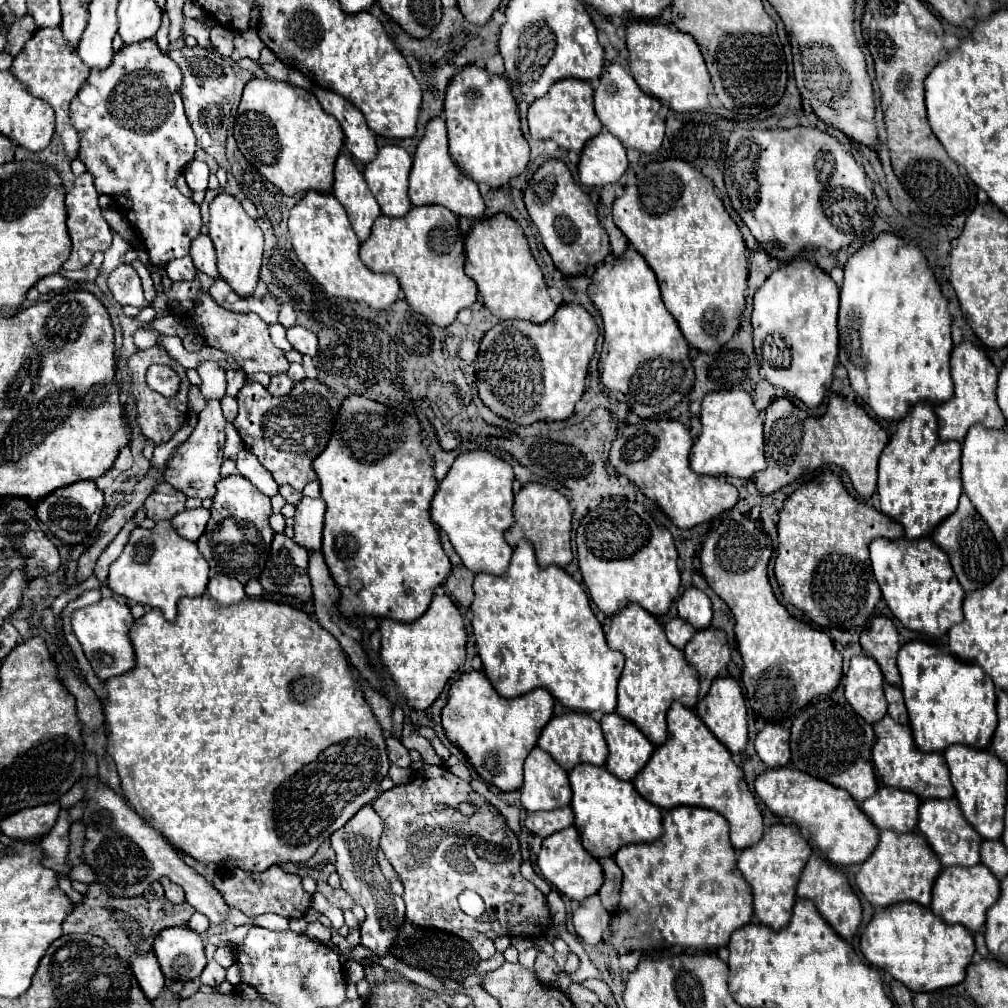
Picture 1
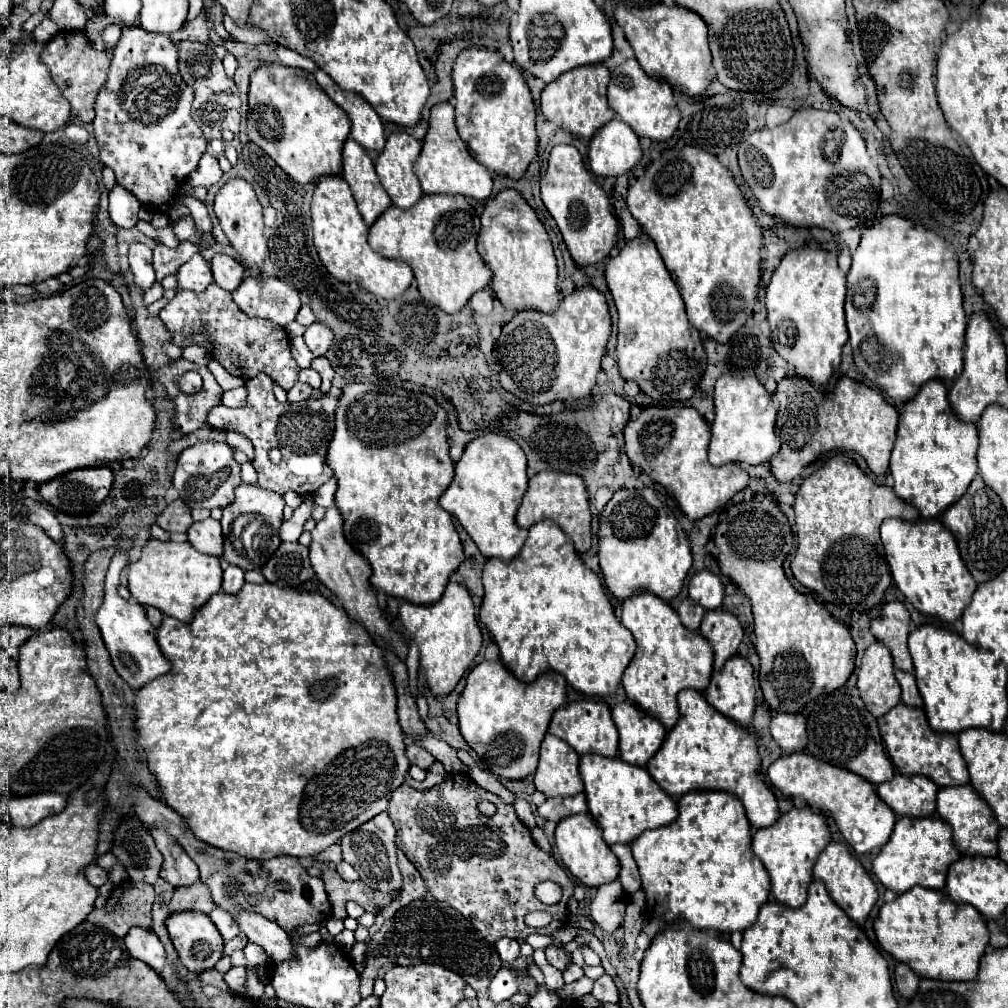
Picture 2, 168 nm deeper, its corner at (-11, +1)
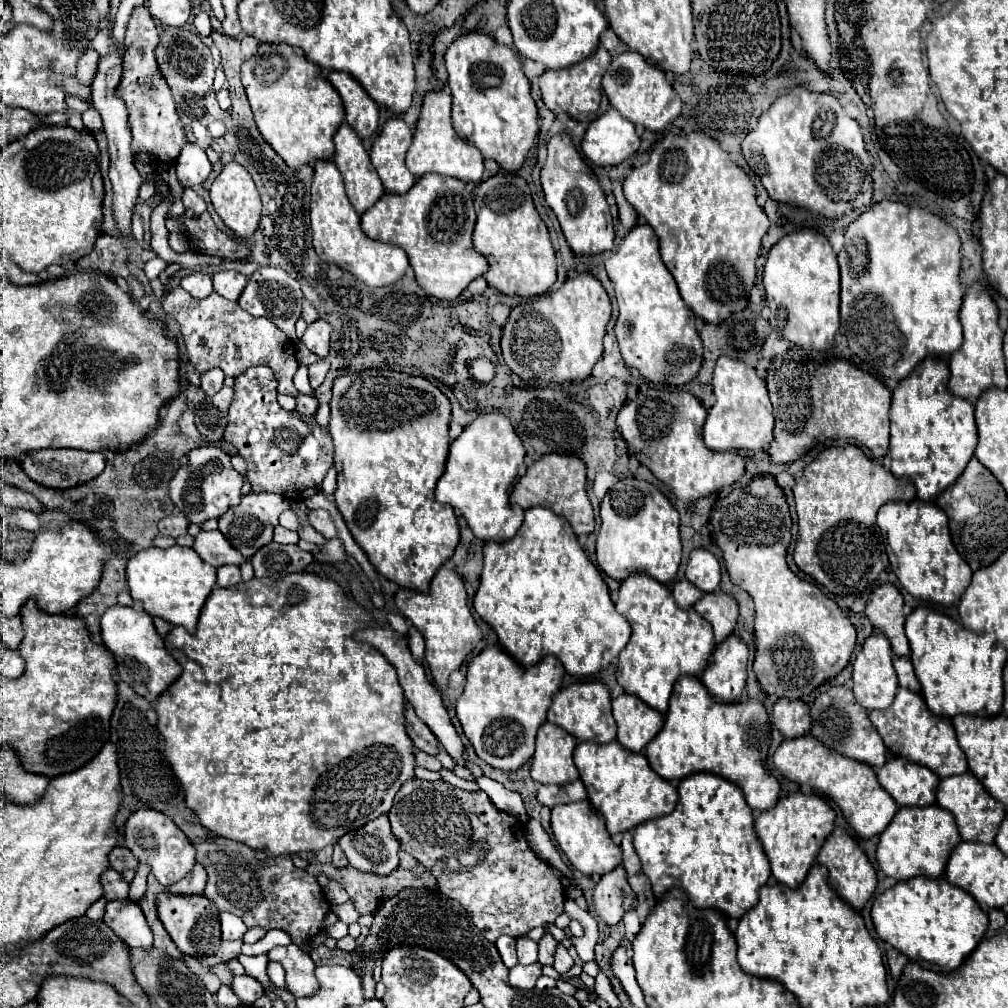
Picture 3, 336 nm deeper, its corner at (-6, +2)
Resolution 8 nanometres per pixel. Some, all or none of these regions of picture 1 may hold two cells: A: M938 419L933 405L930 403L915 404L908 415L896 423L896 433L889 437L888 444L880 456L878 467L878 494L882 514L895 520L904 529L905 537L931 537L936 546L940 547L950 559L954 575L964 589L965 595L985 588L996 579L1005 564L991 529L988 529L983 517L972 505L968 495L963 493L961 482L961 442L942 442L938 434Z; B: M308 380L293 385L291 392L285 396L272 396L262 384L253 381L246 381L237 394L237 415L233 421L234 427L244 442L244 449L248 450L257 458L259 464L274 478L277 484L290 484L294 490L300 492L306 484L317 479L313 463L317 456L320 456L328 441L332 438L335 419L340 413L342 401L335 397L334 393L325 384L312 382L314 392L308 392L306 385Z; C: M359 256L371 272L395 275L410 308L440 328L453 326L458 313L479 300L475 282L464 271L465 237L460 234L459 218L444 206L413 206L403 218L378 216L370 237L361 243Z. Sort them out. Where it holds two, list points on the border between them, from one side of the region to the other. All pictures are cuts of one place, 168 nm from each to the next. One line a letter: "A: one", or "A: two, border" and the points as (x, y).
A: two, border (962, 492), (958, 498), (958, 505), (955, 510), (930, 533), (931, 536)
B: one
C: one

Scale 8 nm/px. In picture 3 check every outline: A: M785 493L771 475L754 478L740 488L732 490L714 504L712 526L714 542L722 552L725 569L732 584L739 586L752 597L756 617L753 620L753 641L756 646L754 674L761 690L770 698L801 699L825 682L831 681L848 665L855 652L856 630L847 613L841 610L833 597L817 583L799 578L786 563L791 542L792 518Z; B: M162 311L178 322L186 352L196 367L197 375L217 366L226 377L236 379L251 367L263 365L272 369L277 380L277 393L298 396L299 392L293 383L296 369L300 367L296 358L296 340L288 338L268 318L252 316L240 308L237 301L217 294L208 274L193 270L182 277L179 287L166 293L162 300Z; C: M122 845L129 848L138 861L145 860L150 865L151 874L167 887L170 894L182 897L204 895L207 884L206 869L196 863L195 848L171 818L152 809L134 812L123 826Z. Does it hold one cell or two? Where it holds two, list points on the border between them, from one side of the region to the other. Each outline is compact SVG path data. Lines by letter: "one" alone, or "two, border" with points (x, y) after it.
A: one
B: two, border (179, 287), (183, 287), (197, 298), (205, 297), (213, 291)
C: two, border (196, 863), (183, 877), (167, 887)

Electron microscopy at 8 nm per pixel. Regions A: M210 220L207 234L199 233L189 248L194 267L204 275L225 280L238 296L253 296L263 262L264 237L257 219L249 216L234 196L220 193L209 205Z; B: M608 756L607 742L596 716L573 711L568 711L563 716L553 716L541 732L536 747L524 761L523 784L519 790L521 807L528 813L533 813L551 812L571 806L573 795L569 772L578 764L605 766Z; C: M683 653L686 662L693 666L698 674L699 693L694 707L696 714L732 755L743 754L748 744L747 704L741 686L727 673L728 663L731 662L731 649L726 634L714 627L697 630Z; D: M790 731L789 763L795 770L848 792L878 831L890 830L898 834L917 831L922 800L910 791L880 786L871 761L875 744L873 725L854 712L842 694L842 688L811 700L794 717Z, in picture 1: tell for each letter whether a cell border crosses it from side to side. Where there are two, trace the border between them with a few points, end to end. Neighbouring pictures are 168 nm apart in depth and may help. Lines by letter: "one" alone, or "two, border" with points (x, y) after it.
A: two, border (206, 235), (211, 239), (215, 252), (216, 268), (220, 277)
B: two, border (536, 745), (543, 749), (568, 773)
C: two, border (727, 674), (717, 677), (709, 685), (707, 692), (697, 701)
D: two, border (880, 786), (870, 796), (859, 805)

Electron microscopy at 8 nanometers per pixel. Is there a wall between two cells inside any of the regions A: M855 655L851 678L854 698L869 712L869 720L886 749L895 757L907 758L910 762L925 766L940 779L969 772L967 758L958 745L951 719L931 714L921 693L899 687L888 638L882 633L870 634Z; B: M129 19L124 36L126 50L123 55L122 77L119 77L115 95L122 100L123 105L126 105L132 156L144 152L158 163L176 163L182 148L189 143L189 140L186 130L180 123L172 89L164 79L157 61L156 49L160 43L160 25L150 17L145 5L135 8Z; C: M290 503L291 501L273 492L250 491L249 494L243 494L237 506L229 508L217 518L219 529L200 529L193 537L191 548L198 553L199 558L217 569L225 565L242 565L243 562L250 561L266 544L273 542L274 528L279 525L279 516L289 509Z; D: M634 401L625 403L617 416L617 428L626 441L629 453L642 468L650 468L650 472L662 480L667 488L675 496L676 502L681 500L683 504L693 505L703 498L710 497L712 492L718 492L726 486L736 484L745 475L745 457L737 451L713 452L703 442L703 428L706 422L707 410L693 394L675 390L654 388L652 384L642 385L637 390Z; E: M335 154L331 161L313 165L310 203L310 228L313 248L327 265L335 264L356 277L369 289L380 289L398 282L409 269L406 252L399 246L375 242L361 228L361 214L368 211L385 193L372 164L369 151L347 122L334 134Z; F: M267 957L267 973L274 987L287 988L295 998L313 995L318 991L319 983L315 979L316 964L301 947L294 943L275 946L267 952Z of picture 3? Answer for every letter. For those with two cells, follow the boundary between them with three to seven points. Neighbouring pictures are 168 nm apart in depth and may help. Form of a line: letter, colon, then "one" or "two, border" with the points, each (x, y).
A: two, border (899, 687), (895, 691), (893, 700), (887, 707), (882, 709), (876, 708), (869, 712)
B: one
C: two, border (219, 528), (223, 537), (245, 560)
D: one
E: two, border (332, 159), (338, 168), (345, 194), (352, 209), (359, 216)
F: two, border (269, 961), (276, 961), (282, 966), (287, 987)

